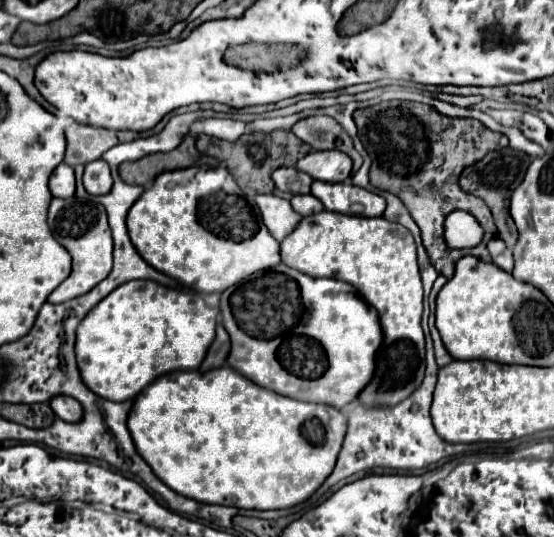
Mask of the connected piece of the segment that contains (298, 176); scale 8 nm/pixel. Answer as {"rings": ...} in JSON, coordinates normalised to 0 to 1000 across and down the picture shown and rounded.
{"rings":[[[507,311],[493,322],[493,337],[496,348],[507,356],[518,356],[525,363],[536,359],[558,359],[558,348],[565,341],[565,333],[558,326],[551,326],[547,318],[540,318],[536,311]]]}

